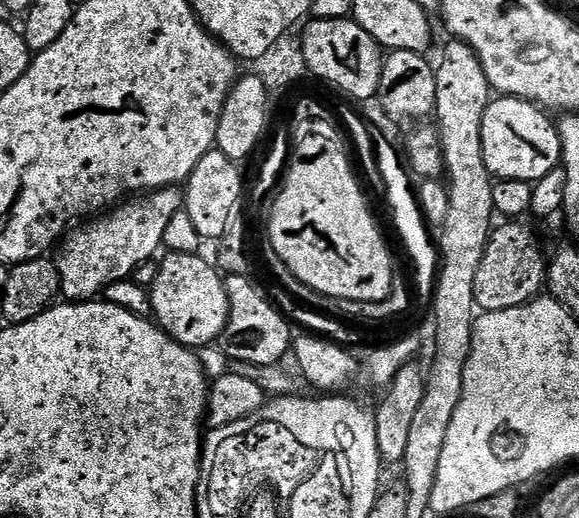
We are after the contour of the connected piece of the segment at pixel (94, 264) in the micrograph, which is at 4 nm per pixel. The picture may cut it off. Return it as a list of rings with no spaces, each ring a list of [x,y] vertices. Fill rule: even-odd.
[[[164,188],[140,193],[108,209],[102,216],[79,224],[84,226],[76,225],[58,247],[57,265],[62,297],[67,300],[91,300],[102,295],[109,284],[128,281],[142,262],[150,262],[156,257],[155,253],[163,246],[169,220],[173,220],[173,216],[177,216],[184,206],[182,189]]]

